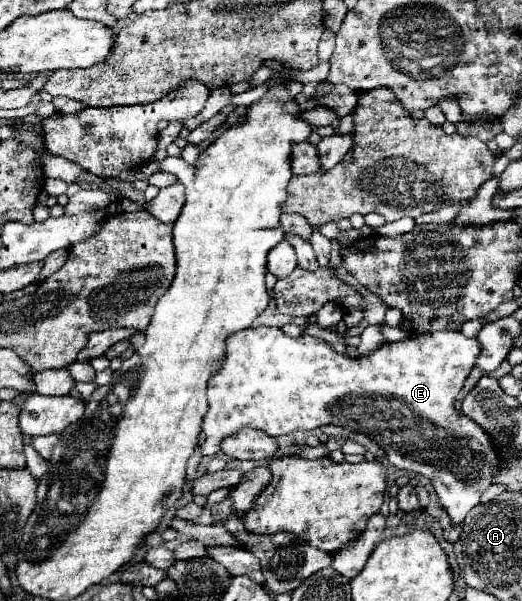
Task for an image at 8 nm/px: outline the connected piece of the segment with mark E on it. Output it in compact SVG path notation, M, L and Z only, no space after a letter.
M260 326L260 328L248 328L248 330L240 330L232 336L228 336L228 340L224 342L226 346L226 356L222 360L222 366L210 376L208 380L208 412L202 420L202 434L206 436L206 442L202 444L202 456L214 456L216 452L220 452L220 440L232 436L232 432L238 432L238 428L258 428L274 438L278 436L284 436L284 434L292 434L296 430L302 430L302 432L312 432L316 428L322 428L322 426L342 426L342 428L348 428L348 430L354 430L354 432L360 432L364 436L368 436L370 440L374 440L388 456L388 462L400 470L408 470L408 472L414 472L414 474L420 474L424 478L428 478L430 486L434 488L442 508L448 512L452 524L460 524L466 514L480 504L480 498L482 494L492 486L492 472L496 472L496 464L504 464L504 456L494 448L494 442L492 438L488 438L488 432L484 432L472 418L464 416L460 410L456 410L454 402L456 402L456 396L464 384L464 378L470 374L470 370L474 368L474 362L476 362L476 356L480 354L480 344L476 342L476 338L464 338L462 332L458 330L450 330L450 332L432 332L432 334L424 334L424 336L416 336L416 334L410 334L408 338L404 340L398 340L398 342L386 342L382 344L378 350L374 350L370 356L360 356L360 358L348 358L344 354L338 354L334 352L324 340L320 338L314 338L314 336L298 336L298 338L292 338L292 336L286 336L280 328L270 328L270 326Z

